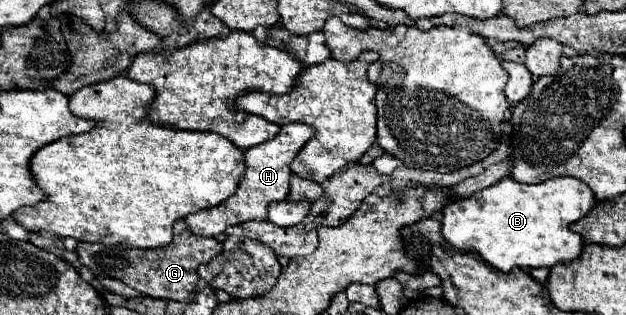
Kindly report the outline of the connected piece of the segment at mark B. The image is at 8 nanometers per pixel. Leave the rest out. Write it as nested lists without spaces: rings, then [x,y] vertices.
[[[505,177],[497,181],[495,185],[473,193],[471,197],[451,201],[443,207],[443,219],[441,219],[441,231],[449,245],[453,245],[459,251],[473,251],[479,253],[483,261],[487,261],[491,267],[499,269],[501,273],[509,273],[513,267],[531,269],[531,267],[553,267],[557,263],[565,263],[571,259],[577,259],[583,249],[583,239],[569,229],[571,223],[585,217],[589,209],[595,205],[593,191],[579,179],[571,177],[557,177],[547,179],[537,185],[525,185],[517,183],[511,177]]]

